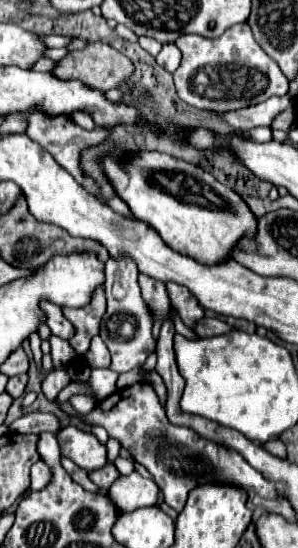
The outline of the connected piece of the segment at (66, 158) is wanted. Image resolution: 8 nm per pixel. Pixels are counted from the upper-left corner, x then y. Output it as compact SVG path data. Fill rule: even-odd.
M31 114L31 118L27 118L27 130L25 130L25 134L31 138L31 140L35 140L35 142L39 142L47 152L51 152L53 154L53 158L87 190L87 192L91 192L91 194L95 194L97 198L101 196L101 188L99 188L99 184L91 178L91 176L87 176L83 170L81 170L81 152L85 150L85 148L89 148L89 146L97 146L97 144L101 144L101 142L105 142L107 138L109 138L109 134L111 132L107 132L105 128L95 128L93 132L87 132L87 130L83 130L79 124L75 124L75 120L73 118L69 118L69 116L47 116L47 114Z

